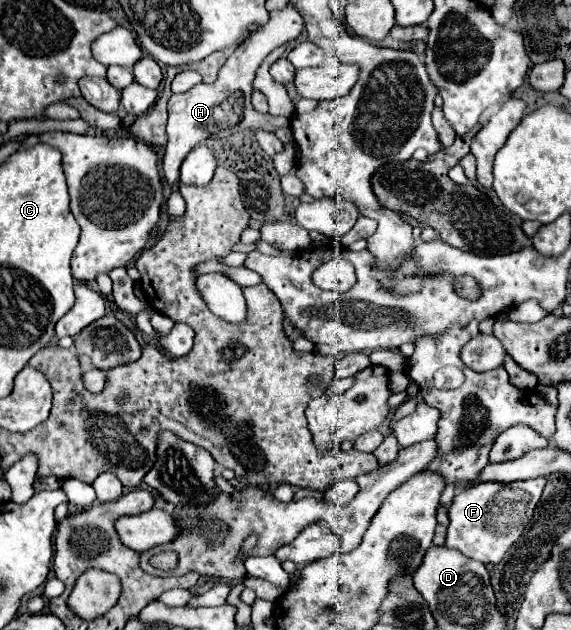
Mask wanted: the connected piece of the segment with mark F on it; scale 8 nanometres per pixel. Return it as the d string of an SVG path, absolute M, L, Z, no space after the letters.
M538 477L530 481L514 481L508 485L478 483L476 487L460 491L448 509L450 525L446 545L480 563L500 563L504 553L518 541L524 527L532 519L544 485L546 479Z

